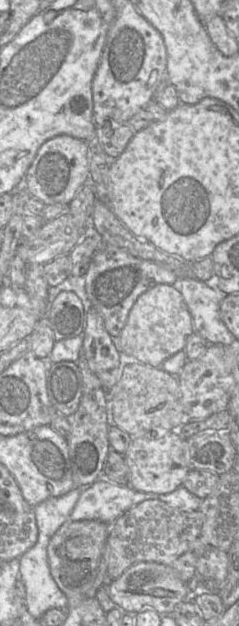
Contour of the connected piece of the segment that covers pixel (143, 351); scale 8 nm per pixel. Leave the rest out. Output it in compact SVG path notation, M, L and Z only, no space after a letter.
M156 284L137 298L115 340L119 352L152 367L161 367L166 359L185 349L187 337L193 332L193 320L181 292L174 285Z

